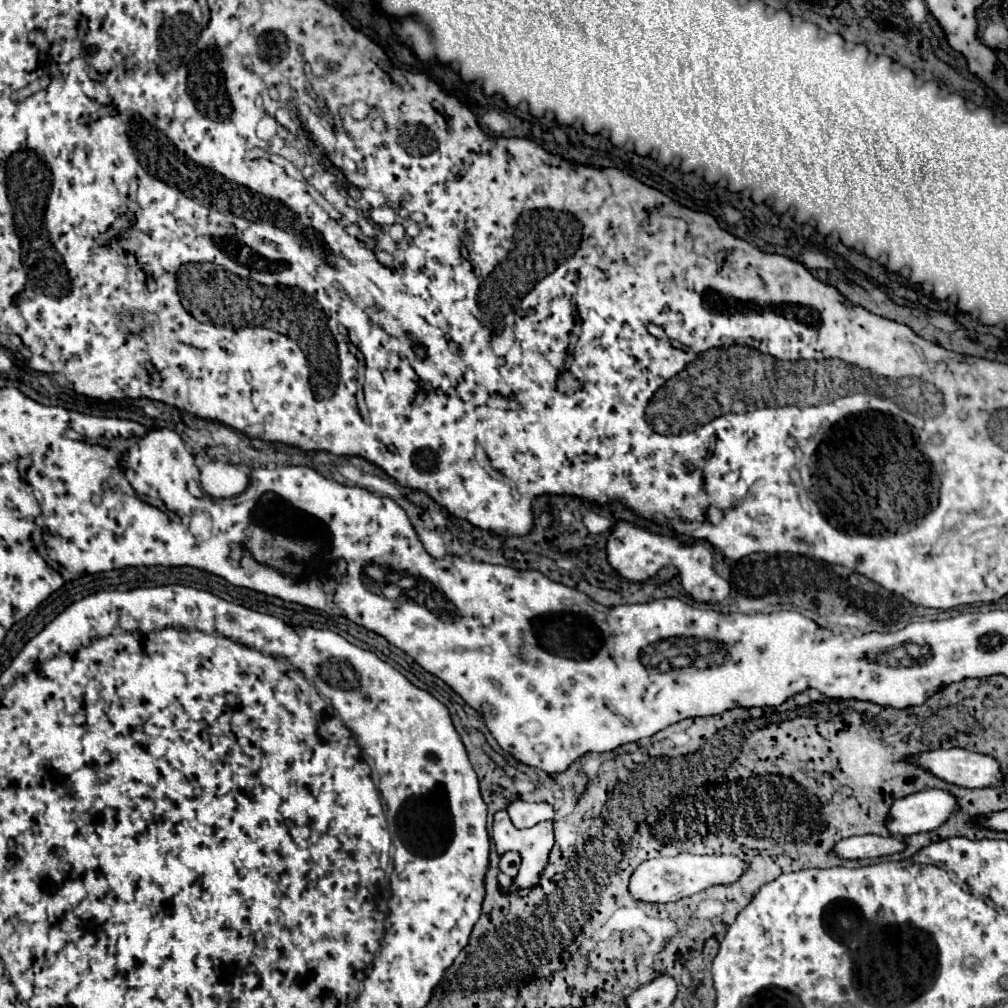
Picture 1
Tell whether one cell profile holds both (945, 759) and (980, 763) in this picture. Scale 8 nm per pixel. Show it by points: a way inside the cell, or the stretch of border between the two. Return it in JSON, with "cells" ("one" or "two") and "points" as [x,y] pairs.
{"cells":"one","points":[[962,764]]}

